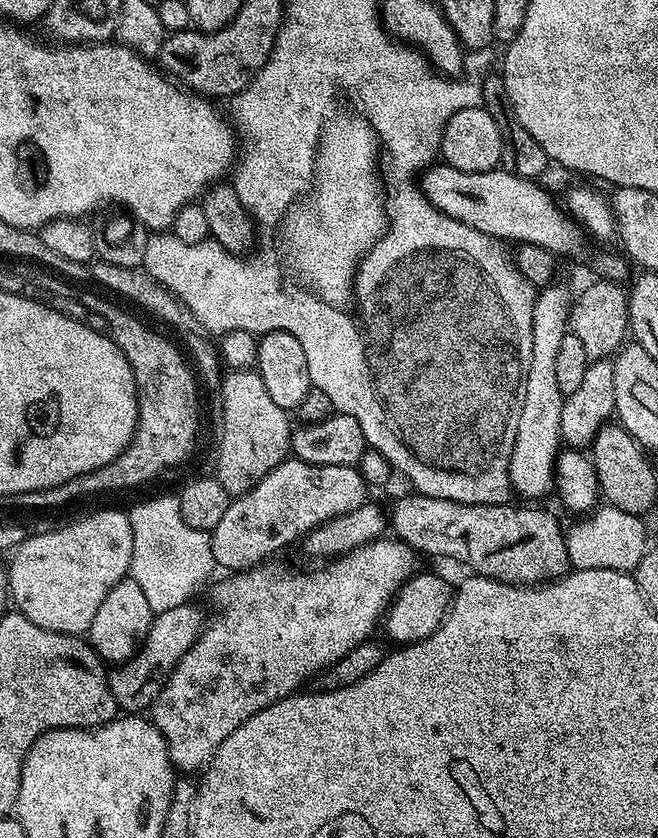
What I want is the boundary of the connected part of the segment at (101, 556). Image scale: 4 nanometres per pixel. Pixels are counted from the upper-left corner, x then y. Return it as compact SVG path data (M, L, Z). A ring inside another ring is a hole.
M104 508L53 532L29 534L11 553L8 569L10 600L30 622L68 636L87 633L102 598L129 575L132 531L127 511Z

